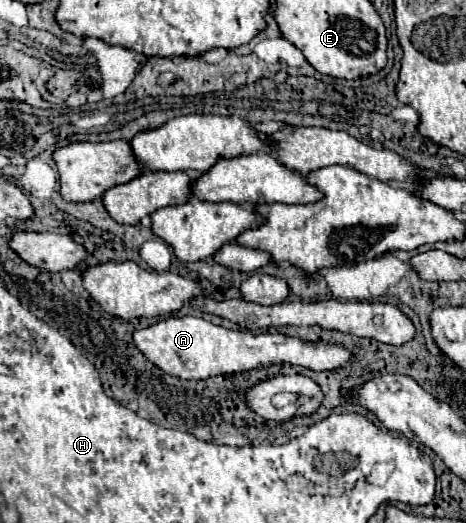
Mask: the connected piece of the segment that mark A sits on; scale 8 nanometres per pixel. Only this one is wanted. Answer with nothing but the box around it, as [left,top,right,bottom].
[134,317,354,379]

